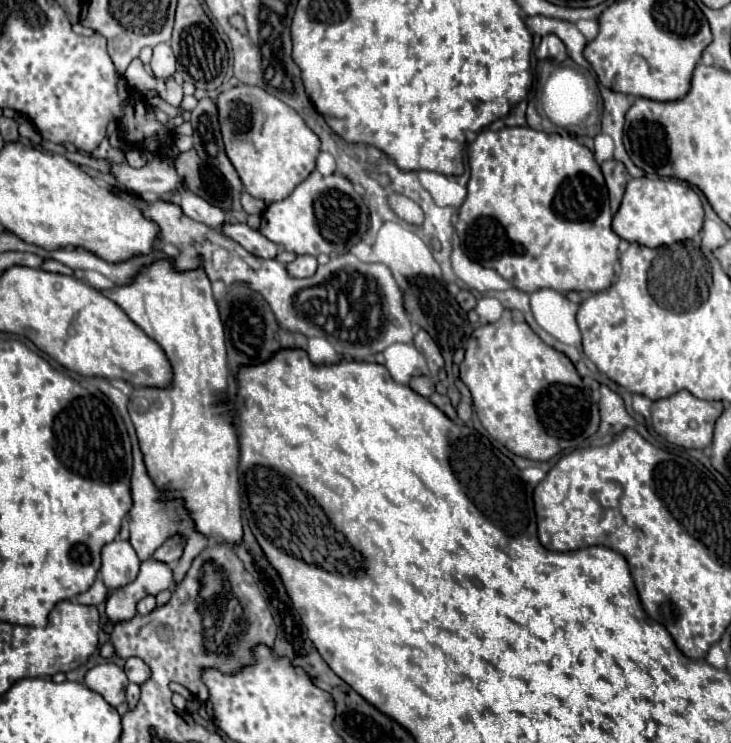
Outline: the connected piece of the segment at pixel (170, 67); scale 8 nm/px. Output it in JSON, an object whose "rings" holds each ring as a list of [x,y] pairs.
{"rings":[[[158,44],[154,46],[154,54],[152,54],[152,60],[150,60],[150,68],[154,72],[154,76],[158,80],[168,80],[174,76],[174,64],[176,64],[176,58],[170,50],[168,44]]]}

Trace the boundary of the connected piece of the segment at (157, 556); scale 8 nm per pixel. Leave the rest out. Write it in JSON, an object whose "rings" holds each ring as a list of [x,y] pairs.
{"rings":[[[170,538],[164,546],[160,546],[156,552],[154,552],[154,560],[158,562],[164,562],[164,564],[176,564],[176,560],[182,556],[182,546],[184,546],[184,540],[182,538]]]}

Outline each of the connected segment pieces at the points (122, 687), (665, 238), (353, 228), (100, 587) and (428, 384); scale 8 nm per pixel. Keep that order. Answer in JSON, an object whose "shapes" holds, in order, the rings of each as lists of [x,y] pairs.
{"shapes":[[[[104,662],[104,664],[98,664],[92,670],[88,670],[88,674],[84,678],[84,684],[90,690],[98,692],[114,708],[126,702],[128,676],[114,662]]],[[[653,175],[632,178],[628,182],[620,210],[616,212],[616,216],[612,220],[612,230],[622,240],[638,242],[638,244],[648,246],[648,248],[658,248],[658,246],[664,246],[664,244],[674,244],[674,242],[682,242],[682,240],[690,240],[690,238],[698,236],[700,230],[702,230],[702,224],[704,224],[704,208],[702,208],[702,202],[700,202],[700,198],[693,188],[676,178]]],[[[314,170],[304,182],[300,182],[290,196],[280,202],[272,202],[262,214],[260,232],[294,254],[346,254],[358,244],[368,228],[368,208],[364,200],[354,192],[350,180],[340,174],[322,176]]],[[[98,578],[92,586],[90,586],[90,590],[86,590],[86,592],[82,592],[80,596],[78,596],[78,602],[80,604],[88,604],[88,606],[98,606],[98,604],[102,604],[104,600],[106,600],[106,596],[108,596],[108,588],[102,584],[102,580]]],[[[416,376],[410,380],[410,388],[416,390],[418,394],[422,394],[424,398],[430,398],[430,394],[434,392],[434,380],[430,376]]]]}

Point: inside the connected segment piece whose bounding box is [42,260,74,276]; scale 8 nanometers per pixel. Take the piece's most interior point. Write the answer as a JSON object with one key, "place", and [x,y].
{"place":[51,265]}

